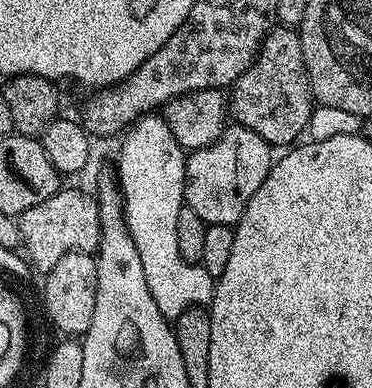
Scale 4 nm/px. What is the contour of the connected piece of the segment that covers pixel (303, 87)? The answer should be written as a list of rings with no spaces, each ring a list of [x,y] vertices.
[[[275,26],[266,35],[249,69],[229,88],[229,114],[237,126],[252,129],[271,148],[286,149],[303,138],[302,130],[309,125],[314,110],[316,104],[310,93],[310,78],[297,30]]]

